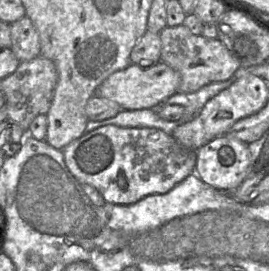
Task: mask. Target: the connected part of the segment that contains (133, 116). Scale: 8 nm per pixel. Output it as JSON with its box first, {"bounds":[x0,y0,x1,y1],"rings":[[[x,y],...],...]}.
{"bounds":[92,109,183,134],"rings":[[[138,109],[138,110],[121,110],[116,116],[107,120],[92,122],[101,122],[99,127],[105,125],[116,125],[119,127],[147,127],[157,128],[168,134],[172,134],[175,128],[183,124],[180,120],[168,121],[162,119],[156,109]]]}

